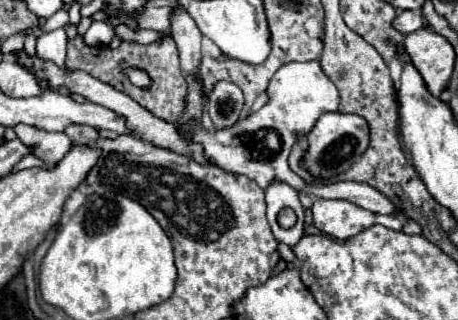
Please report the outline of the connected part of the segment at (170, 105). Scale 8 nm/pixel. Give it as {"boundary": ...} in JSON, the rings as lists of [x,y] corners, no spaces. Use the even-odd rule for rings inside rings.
{"boundary":[[[77,36],[73,42],[67,44],[67,68],[69,70],[83,70],[83,72],[89,72],[91,76],[99,78],[101,82],[107,82],[111,86],[115,84],[123,84],[125,88],[125,94],[129,94],[139,106],[143,106],[145,110],[149,110],[151,114],[155,114],[157,118],[165,120],[165,122],[171,122],[171,124],[177,124],[179,118],[183,116],[183,110],[185,110],[185,96],[187,96],[187,82],[185,82],[185,76],[179,68],[179,52],[177,52],[177,46],[173,44],[173,38],[167,36],[159,42],[153,42],[153,44],[139,44],[139,42],[129,42],[129,40],[123,40],[119,48],[91,48],[83,42],[81,36]],[[127,68],[139,68],[139,70],[145,70],[151,78],[151,86],[147,88],[137,88],[131,84],[131,80],[127,78],[125,70]]]}

